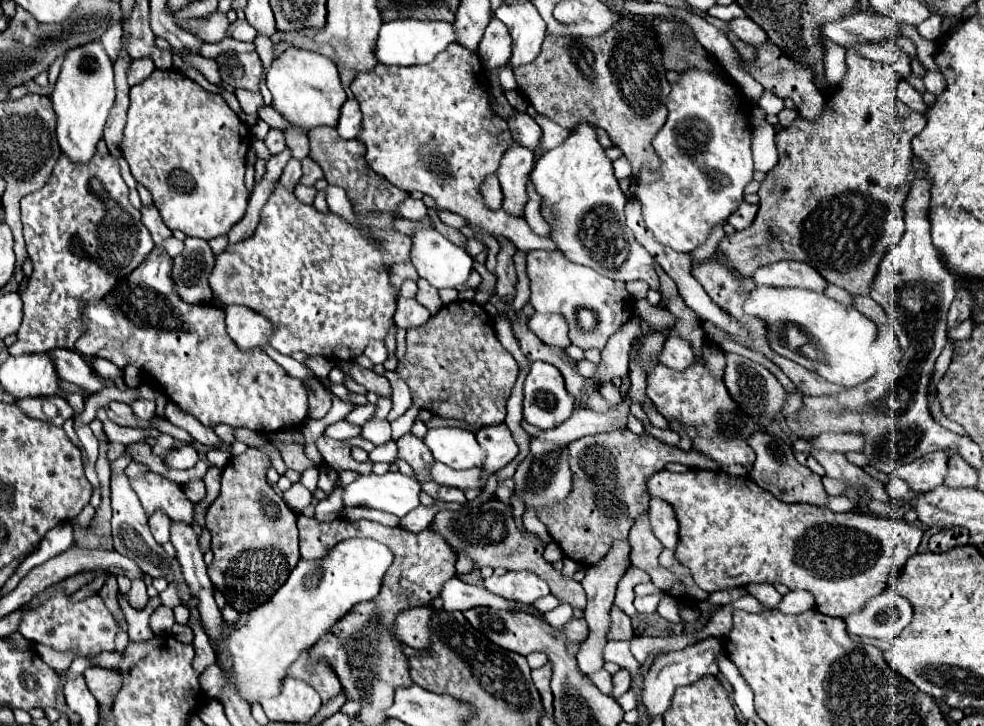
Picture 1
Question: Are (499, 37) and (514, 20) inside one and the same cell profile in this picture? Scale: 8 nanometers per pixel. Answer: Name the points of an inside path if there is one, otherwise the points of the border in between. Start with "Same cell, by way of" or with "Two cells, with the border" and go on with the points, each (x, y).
Two cells, with the border (494, 15), (504, 25), (506, 25), (507, 30), (510, 32), (512, 38), (511, 55), (510, 58), (507, 58), (507, 66)

